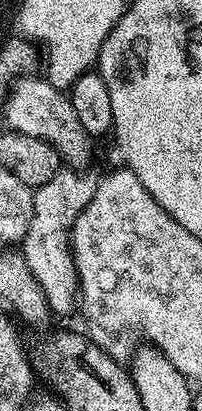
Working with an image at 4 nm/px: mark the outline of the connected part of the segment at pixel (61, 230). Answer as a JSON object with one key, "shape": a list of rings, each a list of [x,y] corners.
{"shape":[[[70,166],[60,167],[49,182],[42,184],[33,192],[33,214],[29,218],[29,230],[21,241],[21,251],[29,270],[33,270],[33,278],[45,290],[47,301],[52,313],[74,313],[79,298],[79,279],[75,263],[71,257],[71,227],[81,210],[89,206],[95,193],[96,177],[86,176],[83,170],[76,170]]]}

